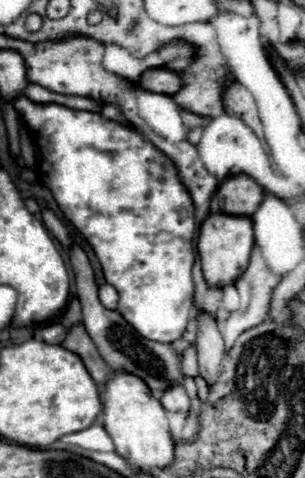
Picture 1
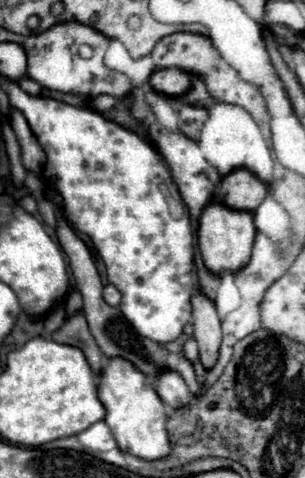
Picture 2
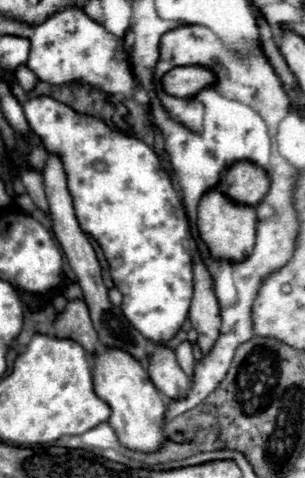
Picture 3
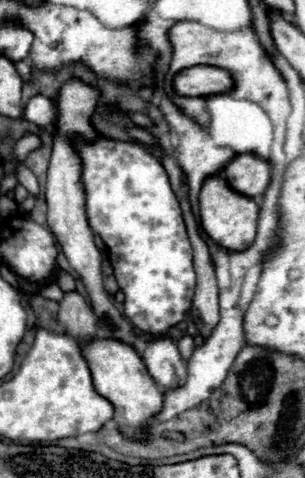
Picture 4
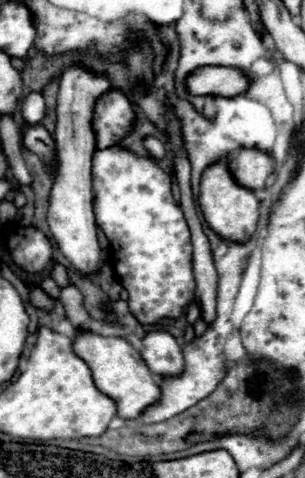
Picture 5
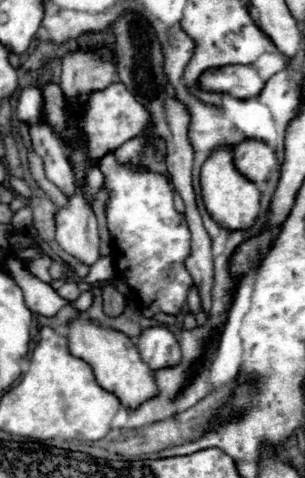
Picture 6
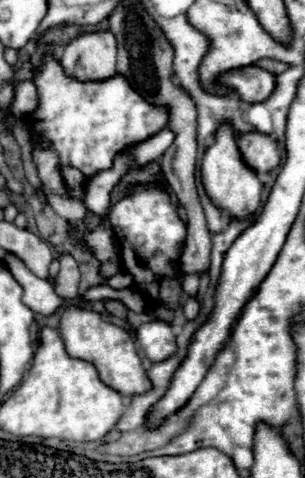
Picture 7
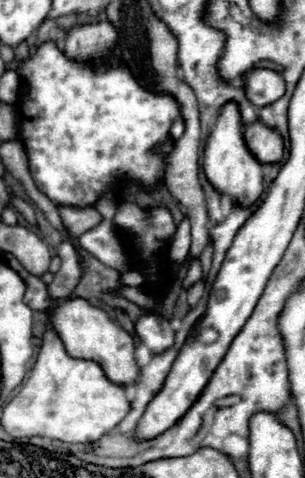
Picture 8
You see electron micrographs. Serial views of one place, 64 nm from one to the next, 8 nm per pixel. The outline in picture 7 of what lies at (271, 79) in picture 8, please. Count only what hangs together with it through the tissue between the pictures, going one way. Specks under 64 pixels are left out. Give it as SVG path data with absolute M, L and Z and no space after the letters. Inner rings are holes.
M258 66L240 68L236 72L228 72L222 80L226 86L232 86L238 96L248 104L258 104L268 100L276 90L276 76Z

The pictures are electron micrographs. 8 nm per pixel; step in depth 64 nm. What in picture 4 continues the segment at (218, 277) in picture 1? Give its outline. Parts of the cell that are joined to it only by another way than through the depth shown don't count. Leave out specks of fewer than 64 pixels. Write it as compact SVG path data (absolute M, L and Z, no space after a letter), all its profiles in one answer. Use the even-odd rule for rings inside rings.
M208 176L202 184L200 192L200 220L202 228L208 236L212 236L222 248L248 248L256 236L256 222L258 222L258 204L254 198L248 198L236 190L230 188L230 184L216 176Z

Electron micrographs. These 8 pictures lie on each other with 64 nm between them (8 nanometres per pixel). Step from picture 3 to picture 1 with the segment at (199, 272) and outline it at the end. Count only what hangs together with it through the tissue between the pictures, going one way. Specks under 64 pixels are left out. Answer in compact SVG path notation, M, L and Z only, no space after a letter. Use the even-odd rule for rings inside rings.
M200 312L196 320L198 320L198 340L196 340L198 366L200 366L200 374L210 382L214 376L218 376L222 368L224 340L218 330L218 322L212 314Z

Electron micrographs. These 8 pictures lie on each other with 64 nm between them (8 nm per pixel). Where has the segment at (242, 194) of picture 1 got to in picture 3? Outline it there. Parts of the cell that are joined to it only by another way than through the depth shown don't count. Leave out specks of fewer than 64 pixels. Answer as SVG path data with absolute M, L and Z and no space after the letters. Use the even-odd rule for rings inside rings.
M234 162L220 176L220 190L238 204L256 206L268 192L268 172L252 162Z

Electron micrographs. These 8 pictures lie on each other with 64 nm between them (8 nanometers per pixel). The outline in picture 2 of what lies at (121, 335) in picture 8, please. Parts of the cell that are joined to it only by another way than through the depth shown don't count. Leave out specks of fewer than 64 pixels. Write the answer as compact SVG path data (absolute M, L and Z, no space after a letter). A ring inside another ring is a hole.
M122 356L108 358L104 372L98 374L98 398L106 406L104 422L110 426L118 446L144 460L160 460L170 454L166 432L166 406L154 390L154 384L132 362Z

